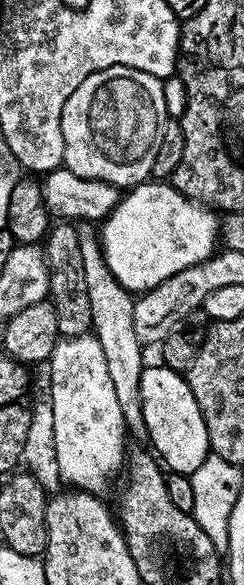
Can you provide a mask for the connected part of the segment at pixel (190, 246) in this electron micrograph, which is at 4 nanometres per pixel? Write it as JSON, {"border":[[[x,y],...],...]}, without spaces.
{"border":[[[148,181],[130,188],[102,223],[103,260],[107,262],[107,268],[111,270],[115,280],[132,293],[151,291],[177,272],[211,258],[216,254],[221,239],[220,216],[212,208],[185,197],[167,181]]]}

